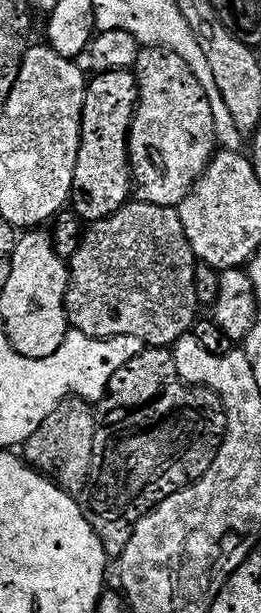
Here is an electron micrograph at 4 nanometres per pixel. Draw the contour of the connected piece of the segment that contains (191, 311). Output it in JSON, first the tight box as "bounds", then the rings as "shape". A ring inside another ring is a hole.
{"bounds":[65,202,199,348],"shape":[[[130,202],[121,207],[115,214],[102,220],[92,221],[81,239],[81,245],[75,251],[69,265],[69,289],[65,295],[65,309],[69,315],[69,326],[74,332],[87,334],[93,340],[114,340],[120,336],[139,338],[142,345],[150,348],[172,347],[179,338],[188,335],[199,318],[199,292],[197,290],[197,259],[191,244],[187,241],[186,231],[183,230],[182,219],[179,218],[177,208],[155,206]]]}

